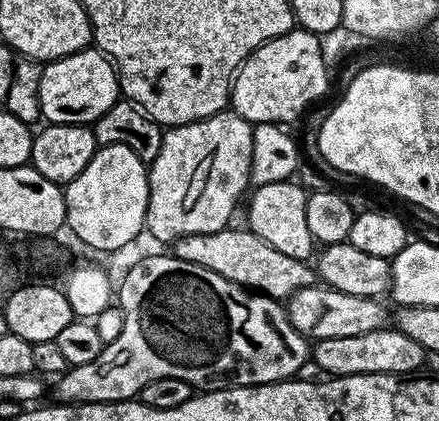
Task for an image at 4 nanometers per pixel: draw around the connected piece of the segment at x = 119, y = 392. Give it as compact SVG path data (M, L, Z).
M166 253L166 255L150 255L147 259L142 259L139 263L134 263L126 271L126 276L122 279L122 284L117 284L116 287L116 299L120 304L122 312L126 314L124 317L124 329L120 329L120 337L116 337L116 341L105 344L103 346L100 357L96 357L96 361L88 361L88 365L80 365L79 367L70 367L65 371L64 374L57 376L56 382L58 383L54 387L54 399L53 402L58 405L69 405L71 403L124 403L130 400L133 400L140 393L140 389L144 389L144 385L148 385L151 381L156 381L159 377L180 377L180 381L188 381L195 389L201 389L202 391L223 391L229 387L255 387L256 385L268 385L269 383L284 383L287 379L295 378L299 374L298 371L301 369L305 363L308 363L308 360L312 355L312 347L308 342L306 336L302 335L294 326L289 317L286 316L285 306L279 300L272 299L268 295L263 295L261 293L251 293L247 288L241 287L238 283L233 283L228 281L224 277L220 277L220 273L212 273L212 269L204 269L204 265L192 265L192 261L180 261L177 259L173 253Z

